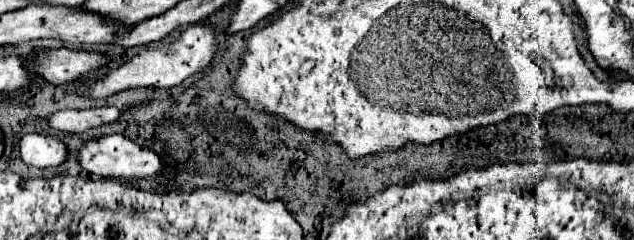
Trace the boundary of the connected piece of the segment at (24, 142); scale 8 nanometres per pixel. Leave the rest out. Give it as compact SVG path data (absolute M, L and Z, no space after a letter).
M28 133L20 139L20 155L26 165L46 169L62 165L68 159L70 151L66 143L56 137L42 133Z

